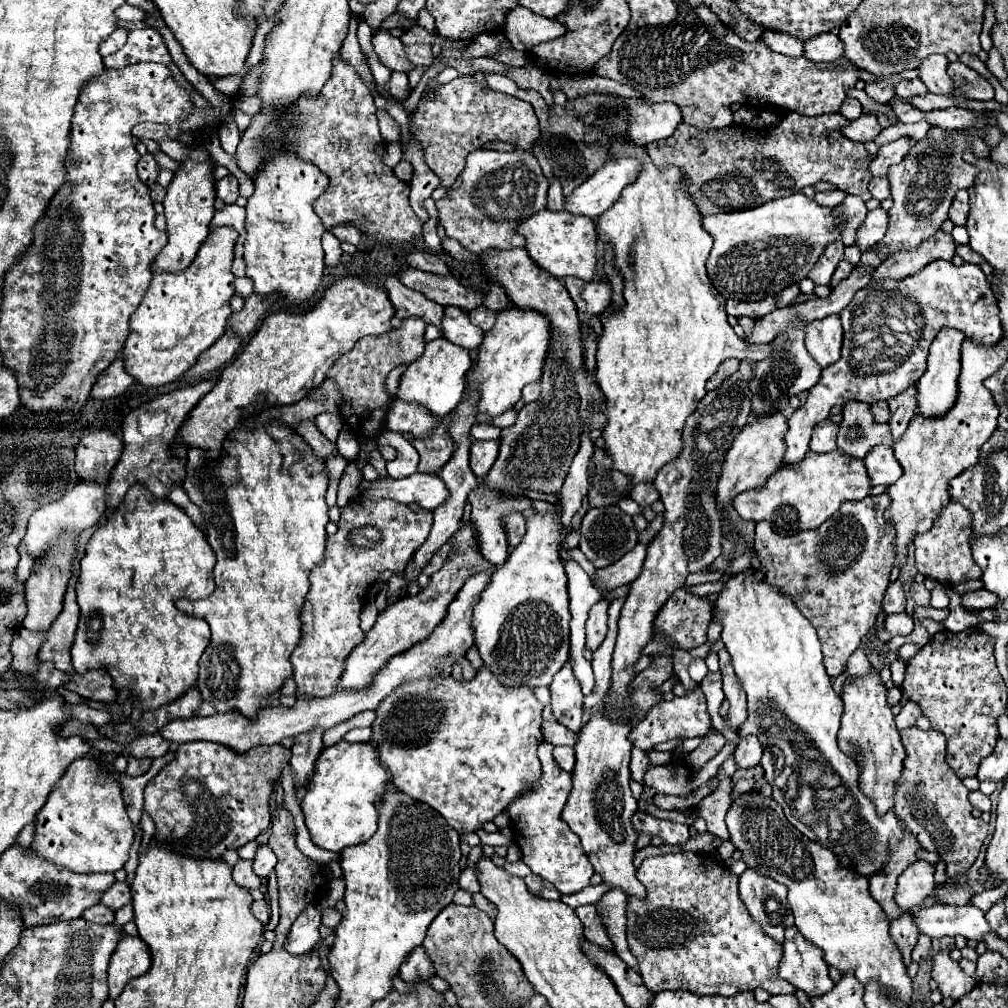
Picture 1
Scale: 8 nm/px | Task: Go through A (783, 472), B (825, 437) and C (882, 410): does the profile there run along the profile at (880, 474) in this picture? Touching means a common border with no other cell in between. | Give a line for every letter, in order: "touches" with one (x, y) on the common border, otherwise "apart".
A: touches (867, 472)
B: apart
C: apart

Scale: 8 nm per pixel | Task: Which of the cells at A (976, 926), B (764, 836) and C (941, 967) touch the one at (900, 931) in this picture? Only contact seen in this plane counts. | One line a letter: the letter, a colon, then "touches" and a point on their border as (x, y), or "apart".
A: touches (915, 924)
B: touches (896, 944)
C: apart

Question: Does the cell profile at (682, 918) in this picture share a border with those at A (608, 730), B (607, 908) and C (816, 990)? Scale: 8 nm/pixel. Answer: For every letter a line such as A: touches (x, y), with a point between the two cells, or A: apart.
A: touches (642, 884)
B: touches (626, 939)
C: touches (778, 970)

